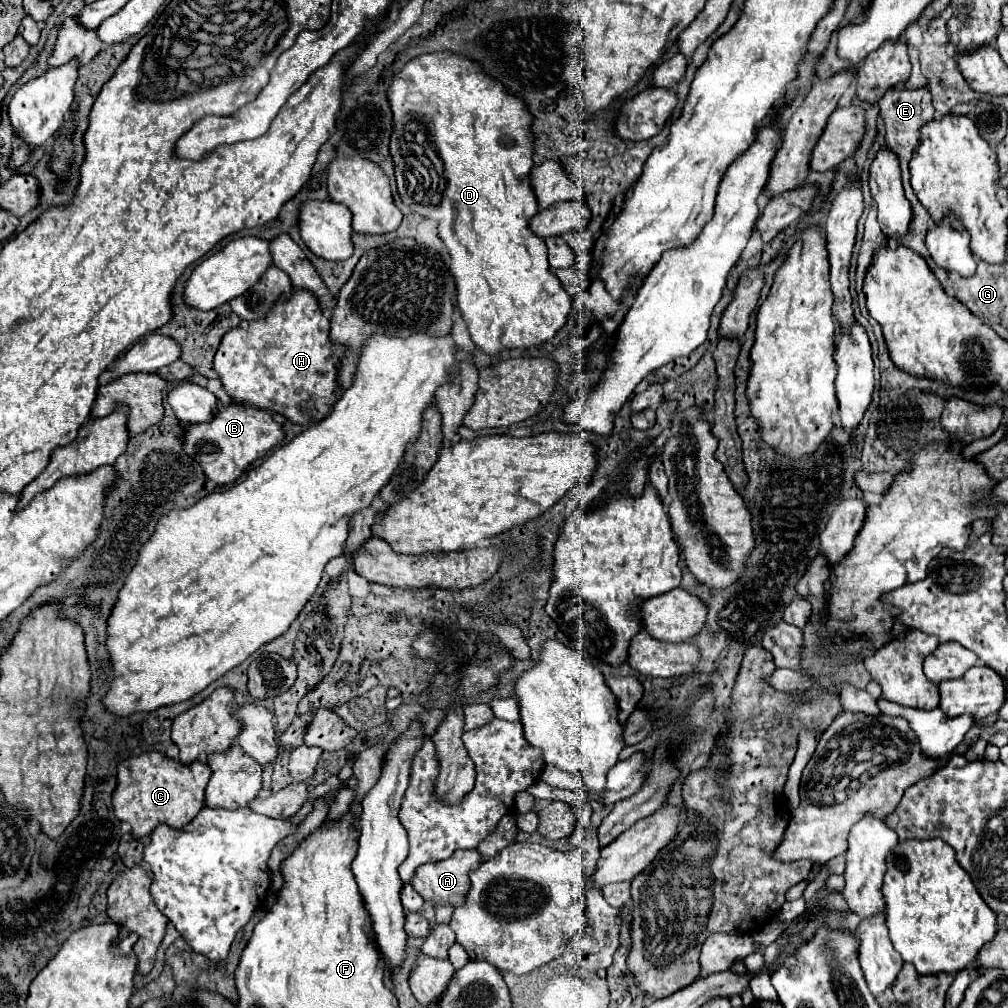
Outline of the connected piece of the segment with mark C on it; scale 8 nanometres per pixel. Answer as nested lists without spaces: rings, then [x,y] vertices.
[[[144,753],[118,765],[118,787],[112,795],[114,815],[132,827],[132,837],[142,839],[164,823],[172,829],[180,829],[192,821],[204,803],[204,789],[210,779],[210,767],[202,761],[182,765],[160,753]]]

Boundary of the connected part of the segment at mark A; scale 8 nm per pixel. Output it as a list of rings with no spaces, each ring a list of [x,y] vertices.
[[[478,849],[454,851],[454,855],[450,859],[442,859],[442,861],[436,861],[436,863],[424,863],[420,869],[416,869],[410,885],[434,909],[440,903],[450,903],[452,907],[462,907],[466,903],[466,897],[468,897],[468,891],[470,891],[470,885],[472,885],[470,873],[476,871],[480,865],[482,865],[482,857],[480,857]]]

